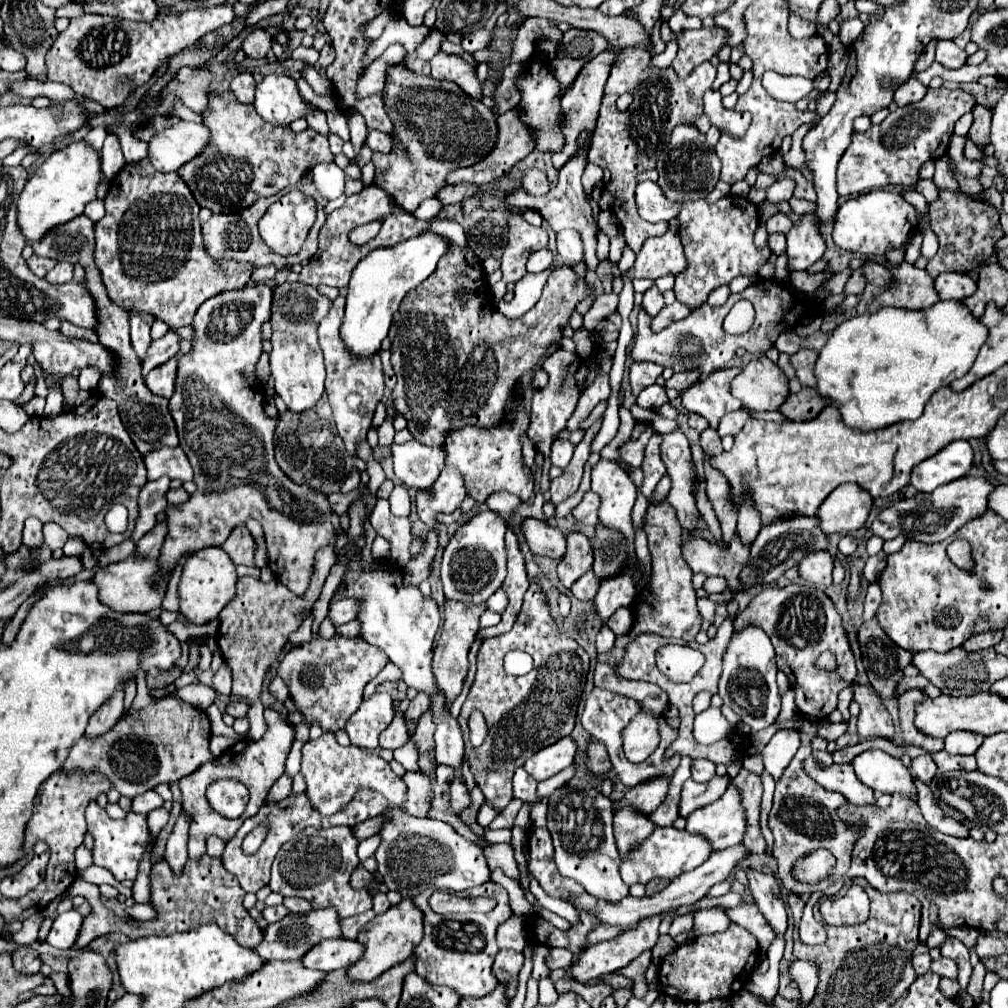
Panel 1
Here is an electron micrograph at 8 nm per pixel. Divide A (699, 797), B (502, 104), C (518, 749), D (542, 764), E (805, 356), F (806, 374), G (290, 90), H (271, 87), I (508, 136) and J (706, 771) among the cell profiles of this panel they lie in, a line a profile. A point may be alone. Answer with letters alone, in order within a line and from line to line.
A
B
C
D
E F
G H
I
J

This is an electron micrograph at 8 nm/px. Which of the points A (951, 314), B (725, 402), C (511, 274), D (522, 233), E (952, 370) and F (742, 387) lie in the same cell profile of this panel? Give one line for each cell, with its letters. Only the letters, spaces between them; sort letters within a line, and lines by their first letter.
A E
B
C D
F

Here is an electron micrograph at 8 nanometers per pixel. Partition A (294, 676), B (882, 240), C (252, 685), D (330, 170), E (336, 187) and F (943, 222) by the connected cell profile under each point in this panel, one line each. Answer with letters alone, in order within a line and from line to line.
A
B
C
D E
F

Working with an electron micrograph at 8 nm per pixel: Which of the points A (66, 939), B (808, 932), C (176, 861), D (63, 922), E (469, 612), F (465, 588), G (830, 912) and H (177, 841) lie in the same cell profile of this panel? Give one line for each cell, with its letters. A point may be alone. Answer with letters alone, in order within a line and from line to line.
A D
B
C H
E
F
G

